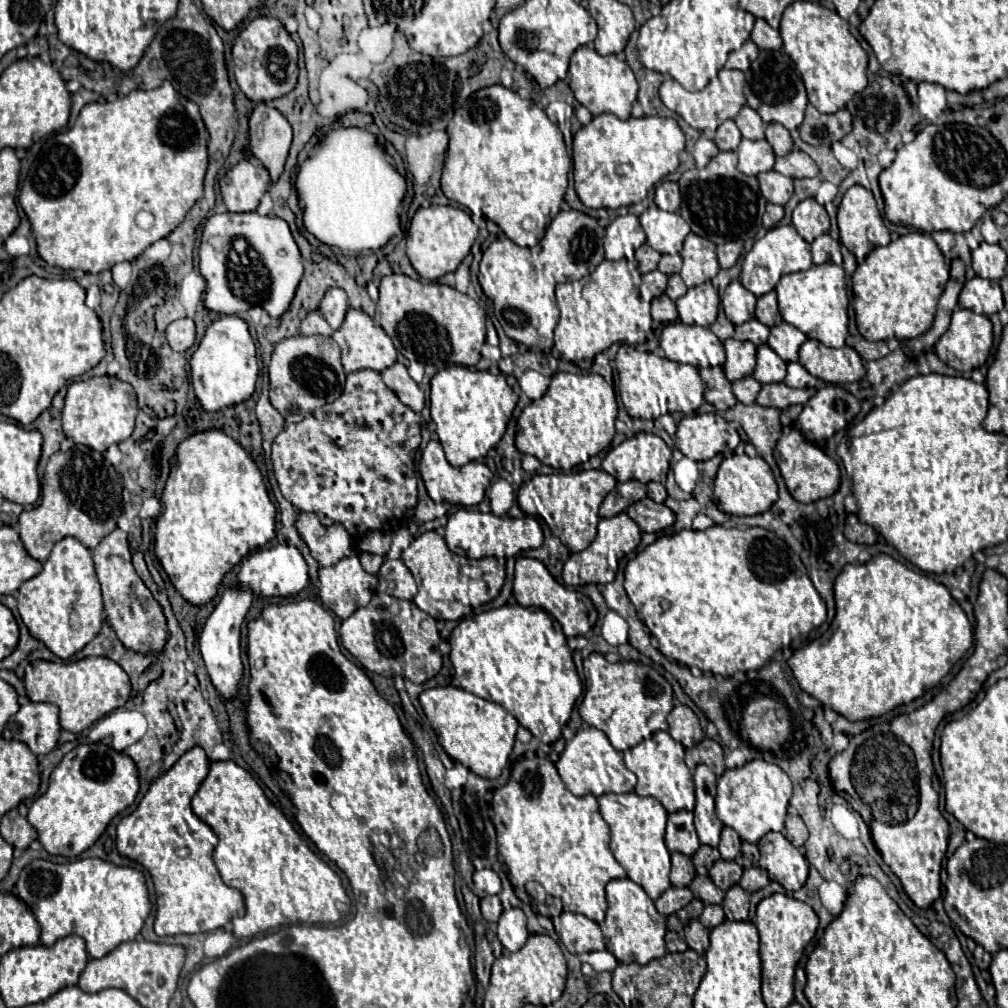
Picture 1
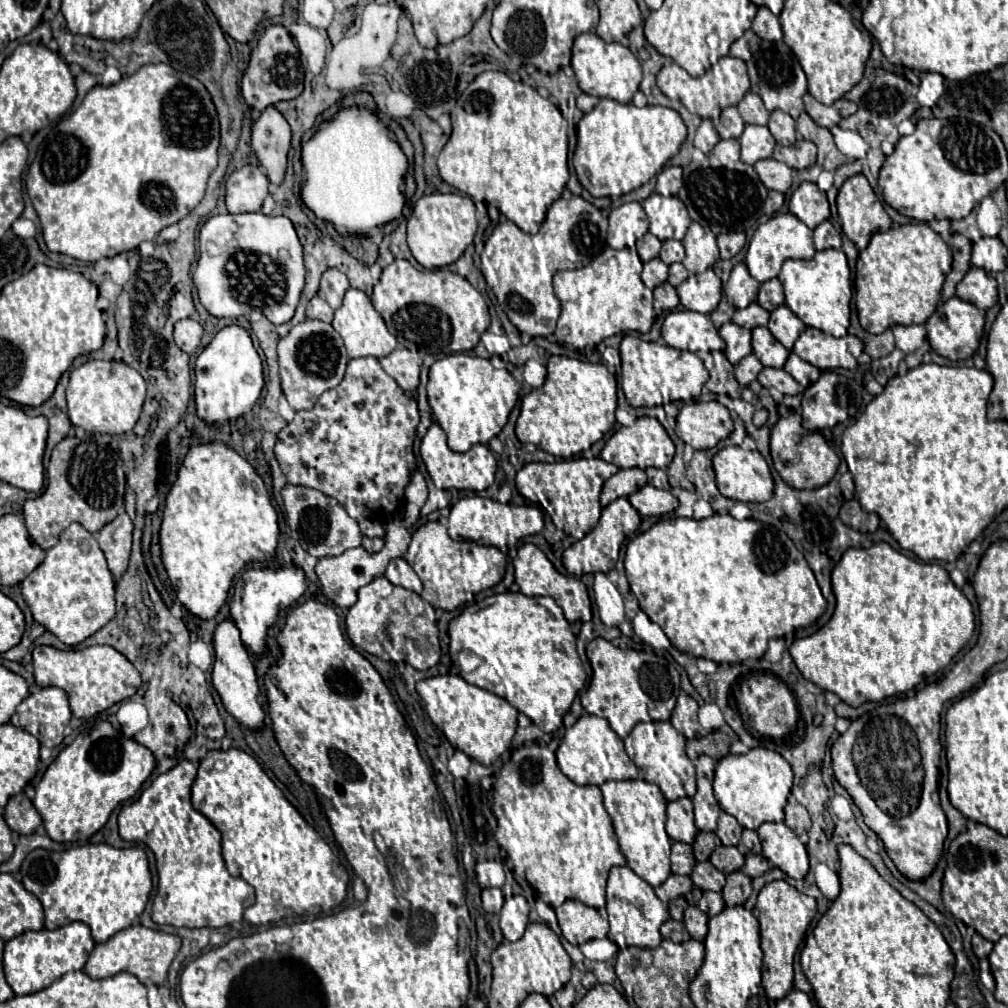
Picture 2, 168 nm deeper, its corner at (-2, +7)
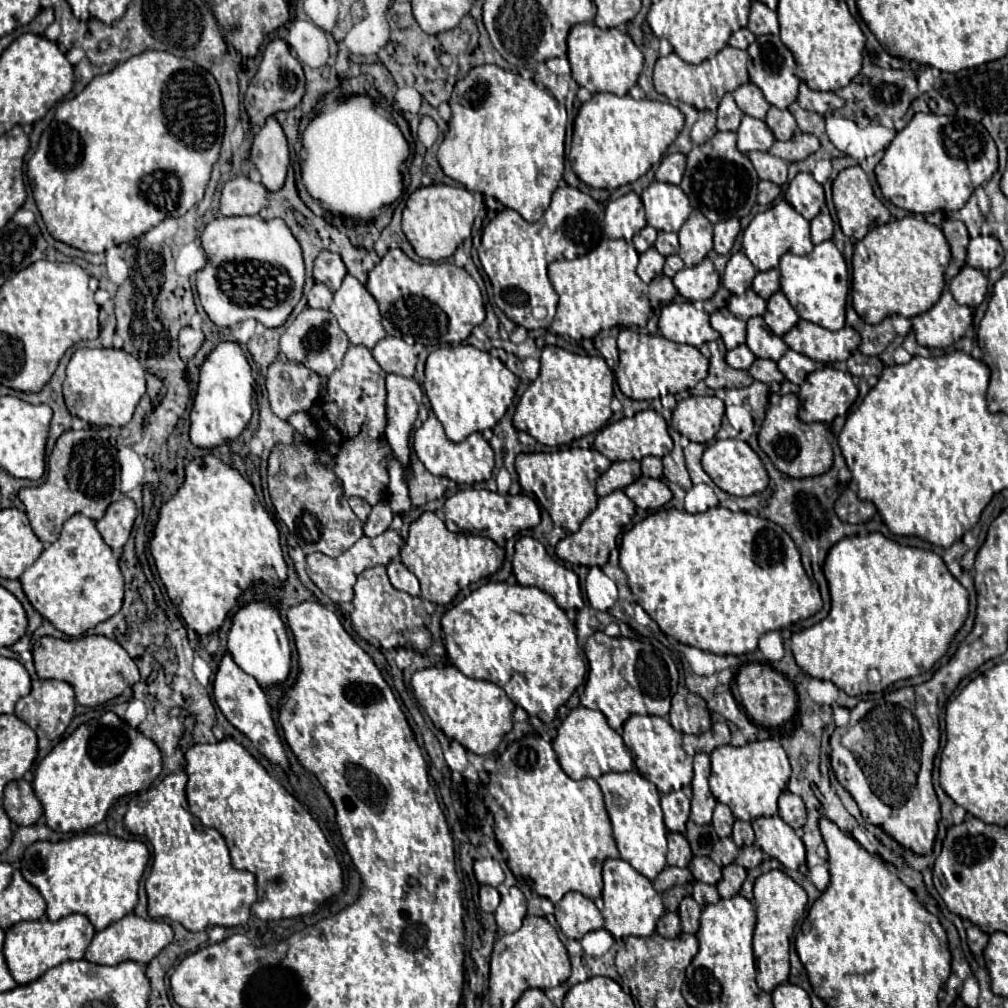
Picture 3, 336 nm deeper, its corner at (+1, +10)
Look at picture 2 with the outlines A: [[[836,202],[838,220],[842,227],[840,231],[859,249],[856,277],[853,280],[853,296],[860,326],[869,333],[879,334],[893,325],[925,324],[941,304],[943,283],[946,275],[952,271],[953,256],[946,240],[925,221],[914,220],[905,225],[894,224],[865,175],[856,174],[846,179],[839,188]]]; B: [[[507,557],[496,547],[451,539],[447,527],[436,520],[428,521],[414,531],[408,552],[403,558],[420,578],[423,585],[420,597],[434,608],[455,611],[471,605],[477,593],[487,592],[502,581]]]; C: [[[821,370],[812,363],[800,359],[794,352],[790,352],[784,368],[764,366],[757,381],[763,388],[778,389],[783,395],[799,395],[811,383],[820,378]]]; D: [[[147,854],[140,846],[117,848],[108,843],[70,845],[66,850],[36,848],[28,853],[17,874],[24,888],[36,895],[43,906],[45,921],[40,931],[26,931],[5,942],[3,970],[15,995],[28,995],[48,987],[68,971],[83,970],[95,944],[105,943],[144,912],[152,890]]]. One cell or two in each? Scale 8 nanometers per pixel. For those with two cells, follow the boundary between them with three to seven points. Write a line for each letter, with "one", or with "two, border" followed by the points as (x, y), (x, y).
A: two, border (894, 224), (885, 231), (876, 232), (859, 252)
B: one
C: two, border (784, 368), (794, 379), (805, 387)
D: two, border (44, 928), (52, 929), (70, 921), (81, 920), (89, 928), (95, 943)

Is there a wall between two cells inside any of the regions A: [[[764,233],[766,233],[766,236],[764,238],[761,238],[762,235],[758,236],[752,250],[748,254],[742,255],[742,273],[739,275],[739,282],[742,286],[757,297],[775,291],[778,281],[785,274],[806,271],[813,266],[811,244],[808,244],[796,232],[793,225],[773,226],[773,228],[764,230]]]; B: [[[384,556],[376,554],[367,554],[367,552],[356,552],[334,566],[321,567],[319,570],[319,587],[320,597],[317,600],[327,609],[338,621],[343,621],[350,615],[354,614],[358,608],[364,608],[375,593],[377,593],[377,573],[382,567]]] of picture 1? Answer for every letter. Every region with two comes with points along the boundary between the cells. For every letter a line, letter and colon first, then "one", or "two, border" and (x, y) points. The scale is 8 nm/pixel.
A: one
B: two, border (358, 554), (361, 567), (365, 571), (376, 575)

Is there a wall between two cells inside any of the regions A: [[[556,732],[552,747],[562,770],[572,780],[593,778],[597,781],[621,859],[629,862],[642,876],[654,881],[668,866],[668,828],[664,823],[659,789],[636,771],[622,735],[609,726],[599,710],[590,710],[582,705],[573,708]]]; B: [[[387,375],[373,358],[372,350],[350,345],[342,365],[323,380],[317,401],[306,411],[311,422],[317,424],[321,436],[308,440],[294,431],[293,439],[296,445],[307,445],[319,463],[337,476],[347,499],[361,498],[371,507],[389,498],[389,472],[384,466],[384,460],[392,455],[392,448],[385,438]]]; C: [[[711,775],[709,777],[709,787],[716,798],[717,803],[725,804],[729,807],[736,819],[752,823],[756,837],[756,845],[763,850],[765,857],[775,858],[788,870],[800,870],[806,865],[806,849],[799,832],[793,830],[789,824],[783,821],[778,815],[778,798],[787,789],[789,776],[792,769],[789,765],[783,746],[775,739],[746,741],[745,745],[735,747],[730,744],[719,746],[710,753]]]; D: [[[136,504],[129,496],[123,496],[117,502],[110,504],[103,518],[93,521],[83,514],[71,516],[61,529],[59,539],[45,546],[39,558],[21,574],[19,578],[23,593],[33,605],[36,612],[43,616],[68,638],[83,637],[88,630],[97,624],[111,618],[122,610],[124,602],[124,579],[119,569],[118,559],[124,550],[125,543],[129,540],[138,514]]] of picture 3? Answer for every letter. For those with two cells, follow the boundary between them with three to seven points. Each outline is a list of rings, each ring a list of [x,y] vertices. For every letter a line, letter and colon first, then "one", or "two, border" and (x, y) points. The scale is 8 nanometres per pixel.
A: two, border (634, 769), (628, 771), (608, 771), (596, 780)
B: one
C: two, border (778, 815), (757, 817), (751, 822)
D: two, border (95, 521), (94, 525), (98, 534), (118, 558)

